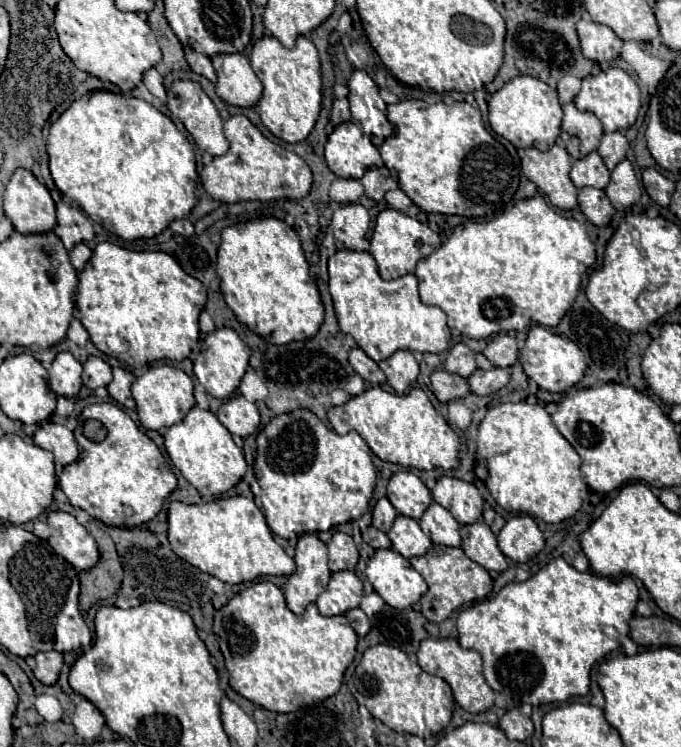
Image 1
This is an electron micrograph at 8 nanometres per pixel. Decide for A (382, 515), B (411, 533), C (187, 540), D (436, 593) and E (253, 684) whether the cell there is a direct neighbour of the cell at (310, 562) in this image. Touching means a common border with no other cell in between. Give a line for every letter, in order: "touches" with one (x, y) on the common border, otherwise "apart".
A: apart
B: apart
C: touches (294, 569)
D: apart
E: touches (292, 610)

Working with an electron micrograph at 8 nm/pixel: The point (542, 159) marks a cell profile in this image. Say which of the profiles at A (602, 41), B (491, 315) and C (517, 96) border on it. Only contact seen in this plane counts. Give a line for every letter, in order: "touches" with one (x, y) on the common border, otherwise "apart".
A: apart
B: touches (548, 202)
C: touches (537, 148)

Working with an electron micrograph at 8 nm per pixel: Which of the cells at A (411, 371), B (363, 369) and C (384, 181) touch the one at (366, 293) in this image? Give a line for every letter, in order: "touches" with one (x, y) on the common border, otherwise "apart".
A: touches (394, 352)
B: touches (367, 354)
C: apart

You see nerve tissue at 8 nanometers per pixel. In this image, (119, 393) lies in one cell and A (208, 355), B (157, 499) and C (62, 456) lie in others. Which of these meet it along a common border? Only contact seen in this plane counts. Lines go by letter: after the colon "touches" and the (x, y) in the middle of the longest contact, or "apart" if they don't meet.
A: apart
B: touches (119, 405)
C: apart

